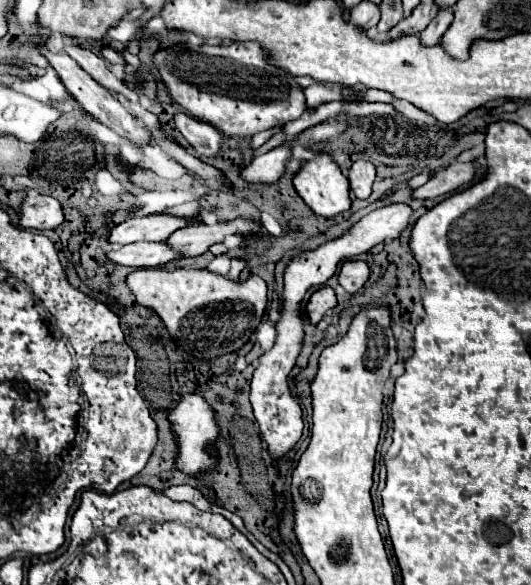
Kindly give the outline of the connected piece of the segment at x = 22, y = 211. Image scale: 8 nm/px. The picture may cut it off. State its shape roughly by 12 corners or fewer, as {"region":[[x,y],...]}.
{"region":[[29,193],[19,207],[19,227],[55,229],[61,203]]}

